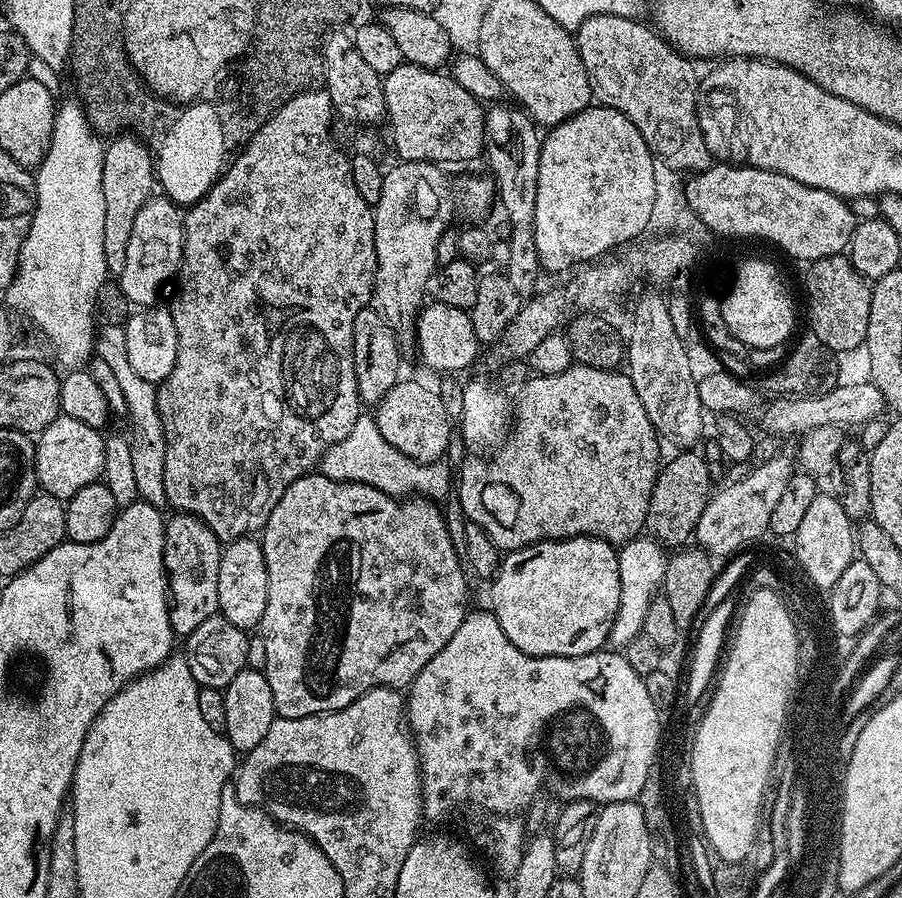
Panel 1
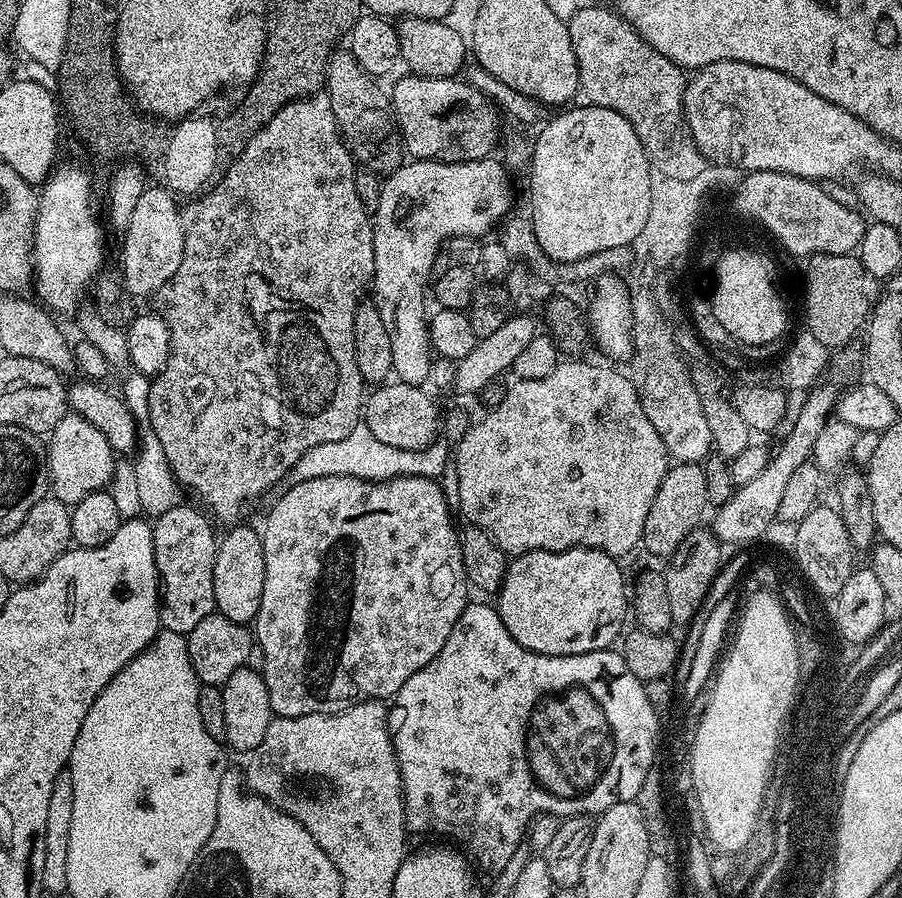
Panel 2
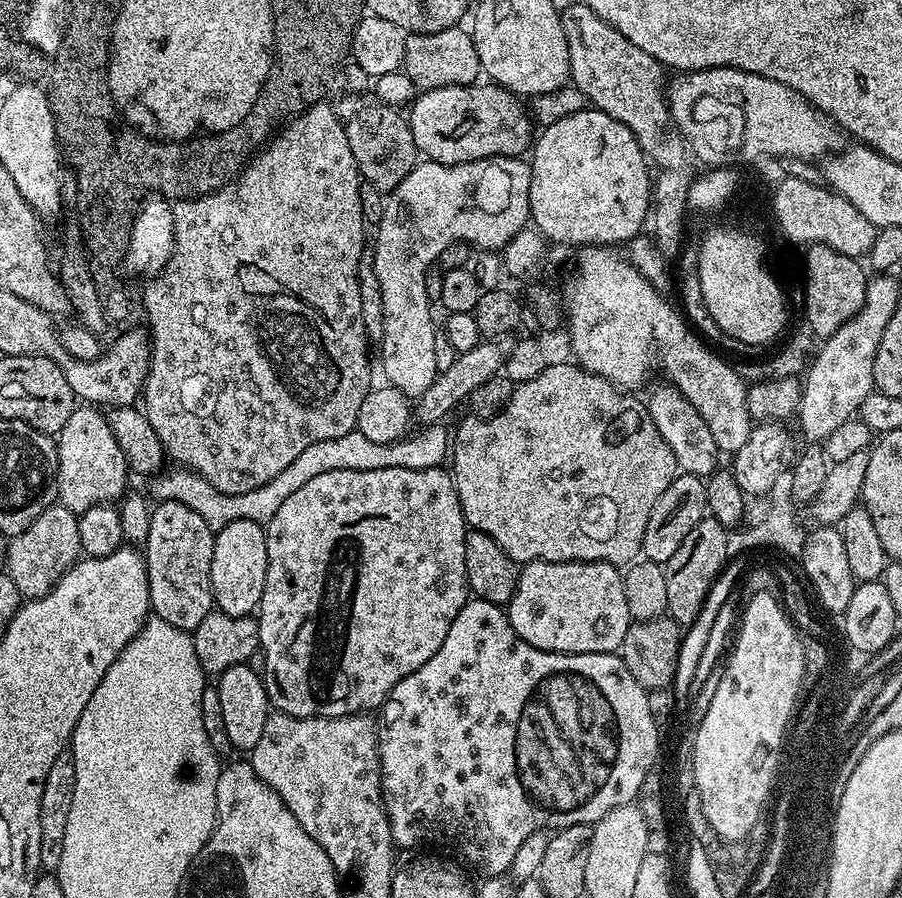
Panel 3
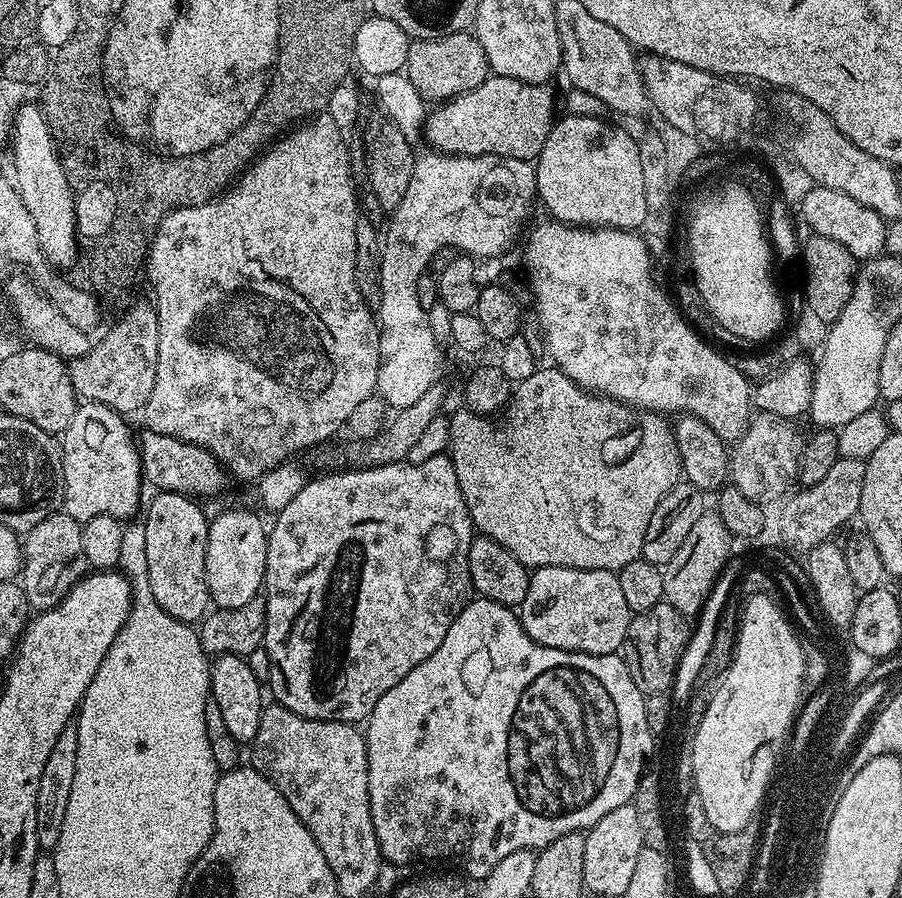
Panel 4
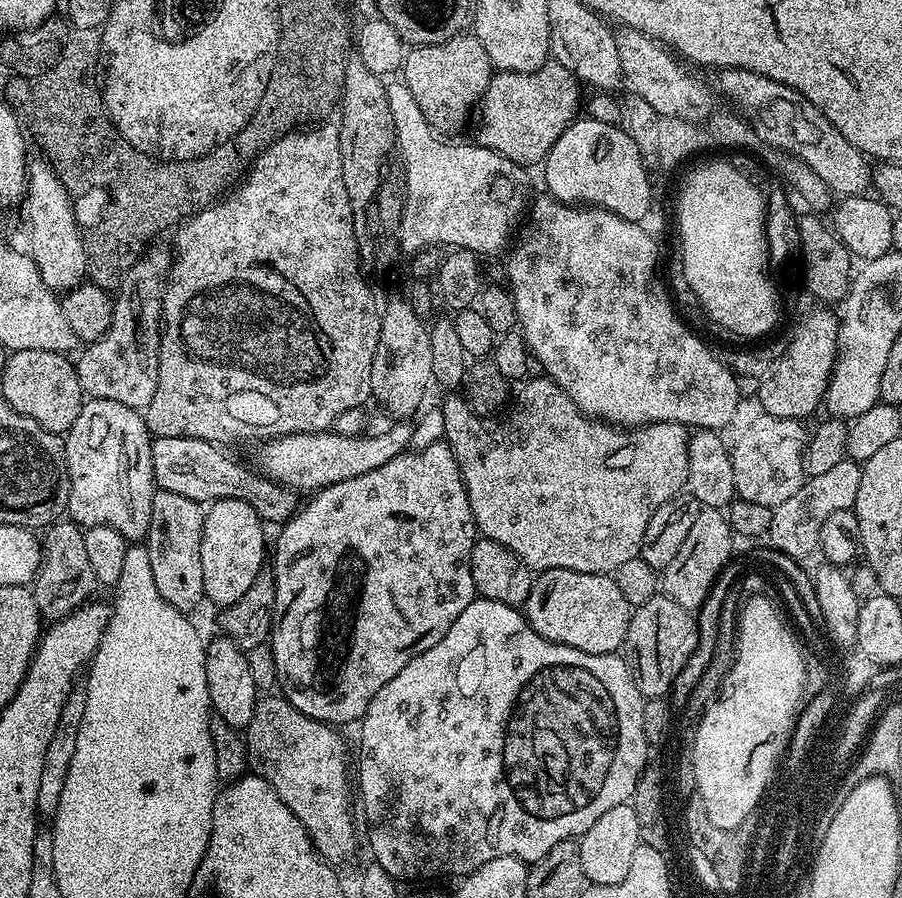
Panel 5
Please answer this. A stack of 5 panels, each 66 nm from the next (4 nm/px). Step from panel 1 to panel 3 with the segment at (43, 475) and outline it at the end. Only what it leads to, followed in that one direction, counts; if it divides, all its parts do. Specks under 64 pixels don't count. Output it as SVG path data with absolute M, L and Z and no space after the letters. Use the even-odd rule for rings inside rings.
M77 406L56 440L59 503L74 513L90 510L92 504L112 504L125 495L130 471L106 415L96 406Z

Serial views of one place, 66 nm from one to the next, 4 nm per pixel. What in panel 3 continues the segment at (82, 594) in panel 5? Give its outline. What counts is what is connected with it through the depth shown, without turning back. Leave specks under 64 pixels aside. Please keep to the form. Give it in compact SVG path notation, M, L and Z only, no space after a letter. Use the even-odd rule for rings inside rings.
M57 502L51 504L38 518L34 518L22 530L22 534L8 540L6 574L14 582L21 597L37 600L55 587L68 568L81 559L78 538L78 516Z

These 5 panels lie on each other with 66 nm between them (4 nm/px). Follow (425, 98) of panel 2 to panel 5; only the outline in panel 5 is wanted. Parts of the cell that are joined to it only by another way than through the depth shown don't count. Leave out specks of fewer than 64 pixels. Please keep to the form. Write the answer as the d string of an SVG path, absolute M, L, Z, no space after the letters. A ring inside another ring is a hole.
M555 62L543 64L533 72L497 71L478 105L480 125L476 128L475 143L494 150L510 162L539 165L548 151L562 138L582 108L582 85L566 66Z

